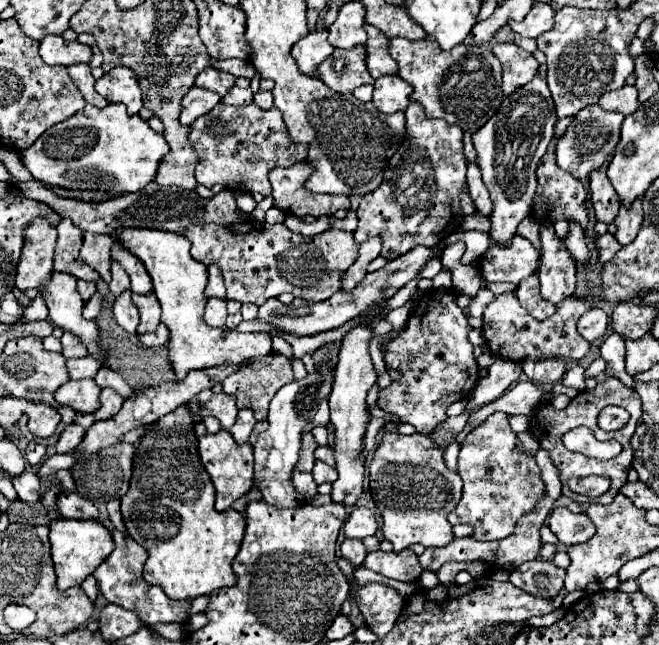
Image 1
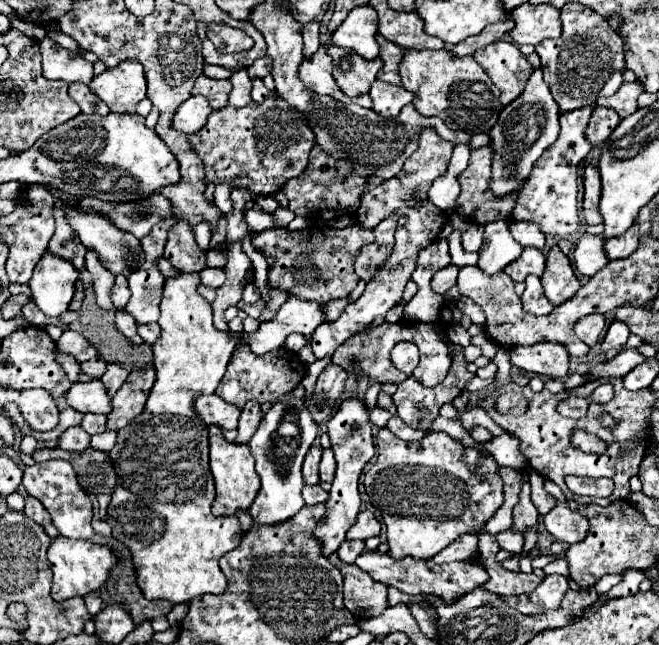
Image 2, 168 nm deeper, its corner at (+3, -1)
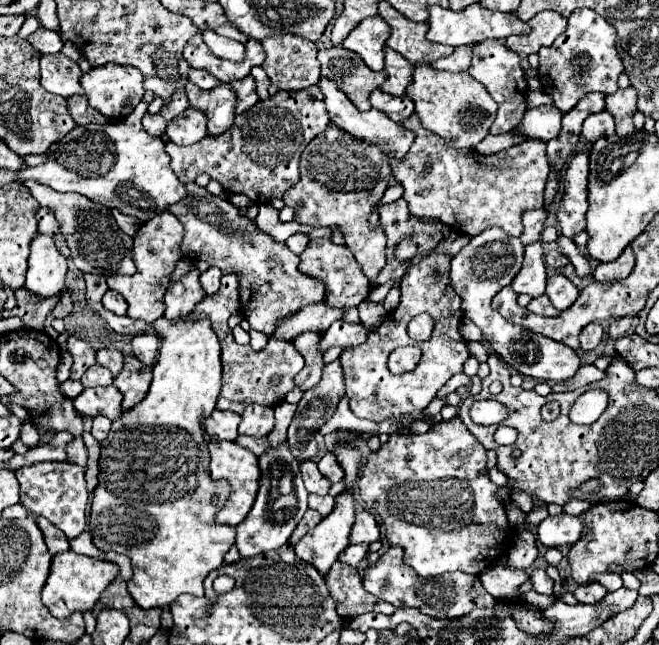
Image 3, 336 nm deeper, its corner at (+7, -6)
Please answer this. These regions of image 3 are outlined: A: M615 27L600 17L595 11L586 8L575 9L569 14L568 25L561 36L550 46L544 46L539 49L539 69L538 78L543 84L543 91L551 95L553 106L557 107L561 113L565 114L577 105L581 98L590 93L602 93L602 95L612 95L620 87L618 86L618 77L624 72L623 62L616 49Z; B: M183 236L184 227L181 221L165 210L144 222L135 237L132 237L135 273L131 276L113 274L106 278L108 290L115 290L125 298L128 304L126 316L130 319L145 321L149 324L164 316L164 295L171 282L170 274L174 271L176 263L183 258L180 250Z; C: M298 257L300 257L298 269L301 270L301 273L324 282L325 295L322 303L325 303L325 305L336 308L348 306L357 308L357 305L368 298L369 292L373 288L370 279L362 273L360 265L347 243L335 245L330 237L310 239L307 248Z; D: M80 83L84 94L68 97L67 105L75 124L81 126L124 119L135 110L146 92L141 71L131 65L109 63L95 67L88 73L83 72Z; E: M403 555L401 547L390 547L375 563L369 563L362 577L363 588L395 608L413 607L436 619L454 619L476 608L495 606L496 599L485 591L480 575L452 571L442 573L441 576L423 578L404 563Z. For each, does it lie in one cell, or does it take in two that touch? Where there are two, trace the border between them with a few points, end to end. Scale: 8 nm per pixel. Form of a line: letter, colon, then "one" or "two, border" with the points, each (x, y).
A: one
B: one
C: one
D: two, border (85, 94), (87, 101), (107, 120)
E: one

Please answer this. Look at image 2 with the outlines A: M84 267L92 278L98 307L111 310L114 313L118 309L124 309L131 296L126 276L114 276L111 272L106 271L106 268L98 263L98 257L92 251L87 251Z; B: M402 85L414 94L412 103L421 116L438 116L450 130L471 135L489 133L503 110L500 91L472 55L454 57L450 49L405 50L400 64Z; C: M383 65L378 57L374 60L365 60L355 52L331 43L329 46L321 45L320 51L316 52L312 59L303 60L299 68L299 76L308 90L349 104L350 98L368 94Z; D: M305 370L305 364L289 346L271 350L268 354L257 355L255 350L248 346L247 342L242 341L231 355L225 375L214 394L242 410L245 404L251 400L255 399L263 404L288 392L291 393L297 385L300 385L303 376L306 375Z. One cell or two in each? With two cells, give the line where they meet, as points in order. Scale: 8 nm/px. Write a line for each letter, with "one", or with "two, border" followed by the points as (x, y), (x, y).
A: two, border (116, 276), (110, 287), (109, 296), (110, 300), (118, 308)
B: one
C: two, border (327, 46), (326, 53), (331, 60), (331, 75), (334, 82), (350, 97)
D: one

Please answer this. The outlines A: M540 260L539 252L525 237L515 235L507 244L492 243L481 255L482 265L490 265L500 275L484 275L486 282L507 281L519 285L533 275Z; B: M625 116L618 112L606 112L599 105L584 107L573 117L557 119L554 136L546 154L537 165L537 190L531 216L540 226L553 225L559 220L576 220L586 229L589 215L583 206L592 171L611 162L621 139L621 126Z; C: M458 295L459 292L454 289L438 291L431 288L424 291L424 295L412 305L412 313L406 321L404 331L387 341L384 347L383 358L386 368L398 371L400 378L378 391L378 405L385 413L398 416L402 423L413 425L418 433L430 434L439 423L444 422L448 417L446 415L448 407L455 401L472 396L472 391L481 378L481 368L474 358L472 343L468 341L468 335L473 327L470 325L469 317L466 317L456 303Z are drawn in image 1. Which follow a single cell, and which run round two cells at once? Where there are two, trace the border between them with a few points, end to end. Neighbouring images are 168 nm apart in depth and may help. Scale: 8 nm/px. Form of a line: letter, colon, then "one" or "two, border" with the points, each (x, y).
A: one
B: two, border (573, 117), (555, 144), (555, 162), (561, 168), (570, 172), (587, 188)
C: one

